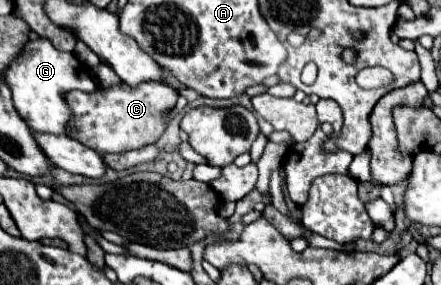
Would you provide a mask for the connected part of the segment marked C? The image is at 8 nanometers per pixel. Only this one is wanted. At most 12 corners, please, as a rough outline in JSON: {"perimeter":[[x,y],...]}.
{"perimeter":[[165,83],[71,91],[73,135],[97,153],[155,143]]}

